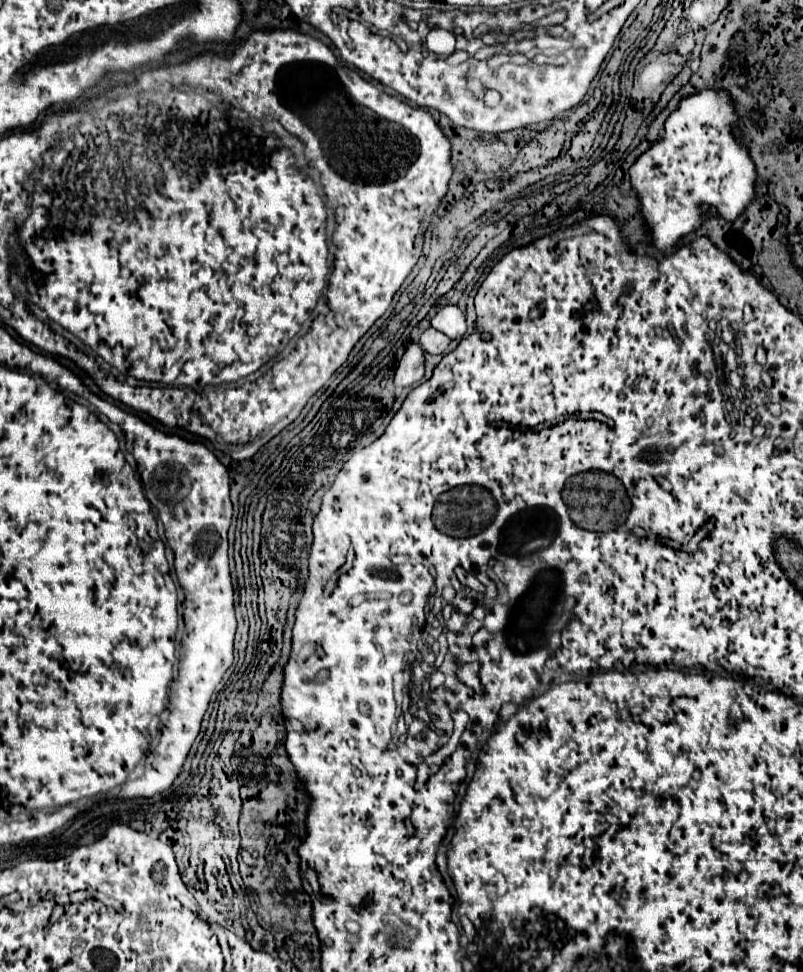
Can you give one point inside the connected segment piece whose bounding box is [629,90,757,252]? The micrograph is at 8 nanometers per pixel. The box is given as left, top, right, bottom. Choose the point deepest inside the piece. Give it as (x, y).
(698, 161)

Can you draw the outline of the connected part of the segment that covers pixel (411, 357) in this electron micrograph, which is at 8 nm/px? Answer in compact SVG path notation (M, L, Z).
M411 344L395 370L395 386L407 388L417 384L425 374L425 352L419 344Z

